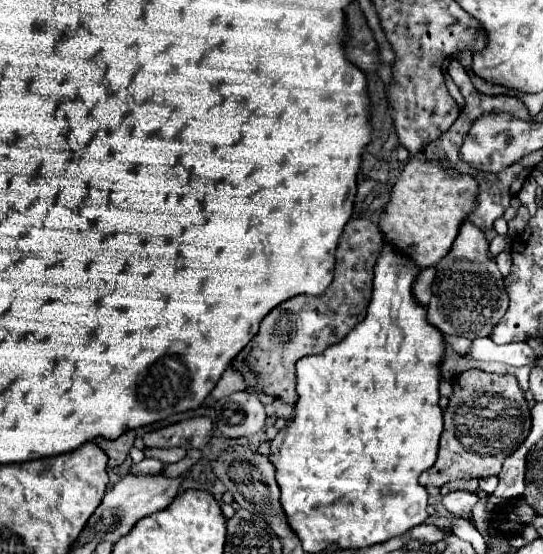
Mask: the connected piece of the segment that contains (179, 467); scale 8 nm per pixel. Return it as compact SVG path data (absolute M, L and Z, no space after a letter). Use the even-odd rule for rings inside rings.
M187 451L185 459L173 463L173 465L167 465L167 467L163 469L163 473L165 473L167 477L179 477L179 475L183 475L183 473L193 465L193 459L199 459L199 453L195 451L195 455L193 455L193 451Z

